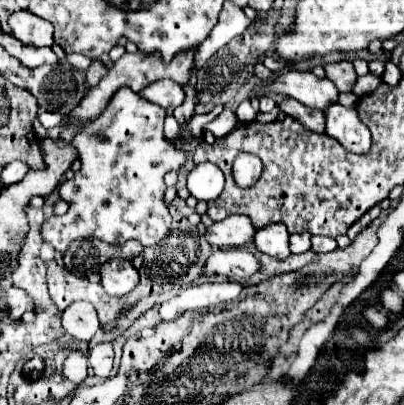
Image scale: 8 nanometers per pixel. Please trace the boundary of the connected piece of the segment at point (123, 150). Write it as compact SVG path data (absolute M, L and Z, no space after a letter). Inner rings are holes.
M121 87L103 109L101 117L89 125L67 121L59 137L65 145L77 149L81 161L79 177L65 181L59 195L69 203L63 217L49 217L41 227L43 241L65 253L73 241L101 239L111 245L121 245L129 239L147 245L157 245L169 231L169 213L163 203L163 175L185 165L185 153L163 135L165 109L141 99L129 87Z

